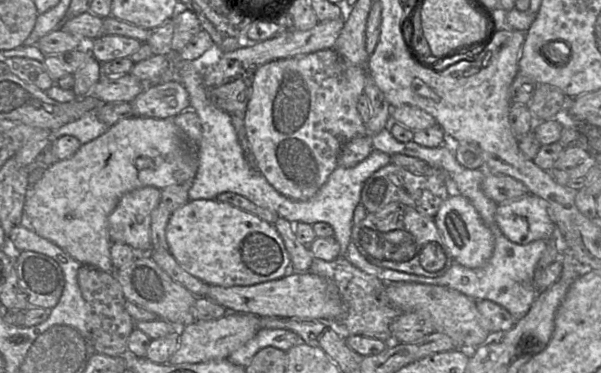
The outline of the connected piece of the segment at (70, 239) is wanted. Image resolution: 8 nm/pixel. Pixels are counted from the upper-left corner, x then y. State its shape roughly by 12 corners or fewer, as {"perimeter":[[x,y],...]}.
{"perimeter":[[130,117],[46,167],[24,222],[114,272],[127,192],[192,185],[173,119]]}

